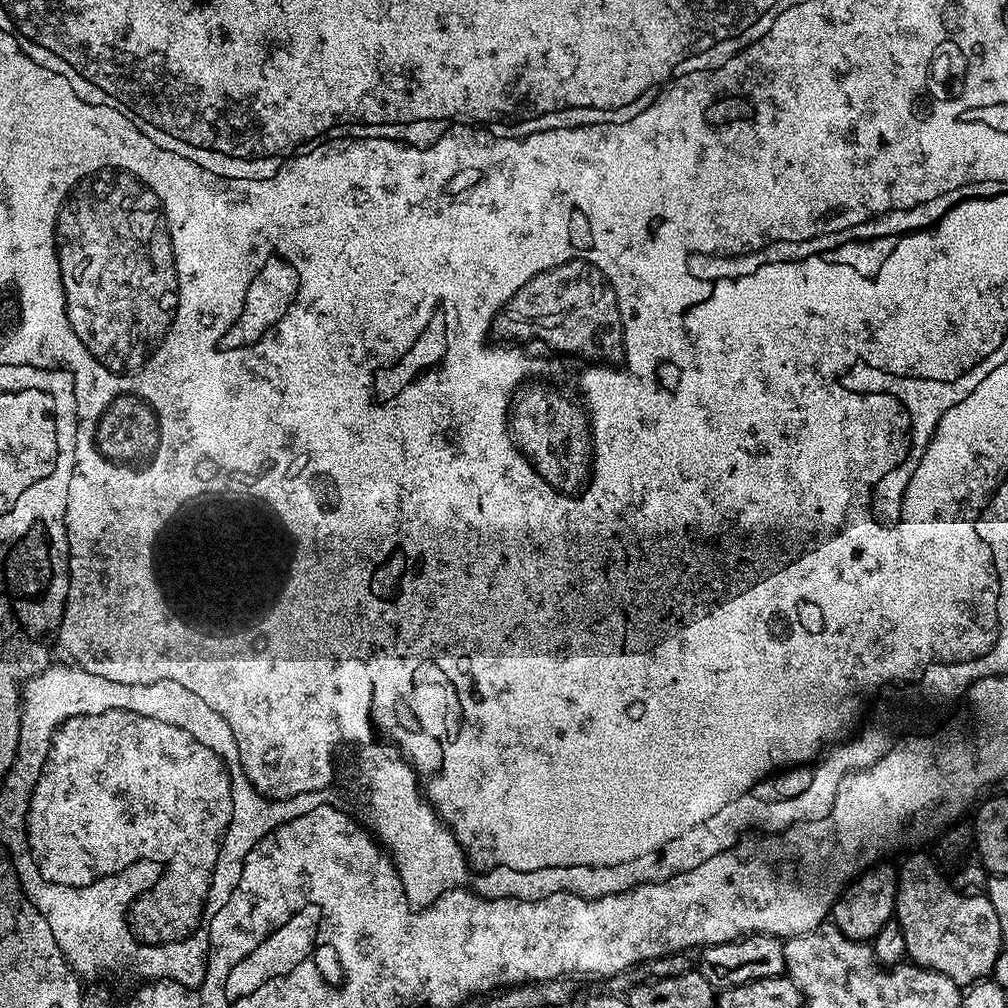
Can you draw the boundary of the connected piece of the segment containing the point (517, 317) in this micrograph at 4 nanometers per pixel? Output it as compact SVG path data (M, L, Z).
M571 260L530 278L530 282L526 282L526 286L518 290L518 294L511 296L492 320L491 335L504 342L541 340L556 351L553 353L563 354L565 357L589 356L592 359L589 361L592 362L616 362L624 355L624 327L616 305L616 291L593 264L587 264L584 260Z

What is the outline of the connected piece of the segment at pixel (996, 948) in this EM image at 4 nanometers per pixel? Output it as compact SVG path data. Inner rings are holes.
M912 856L898 868L894 918L902 926L902 934L906 937L906 956L917 968L929 968L932 972L946 974L946 978L958 985L971 986L991 977L994 962L1002 951L998 914L994 914L994 906L987 895L956 891L946 876L939 872L941 869L937 861L928 856Z

